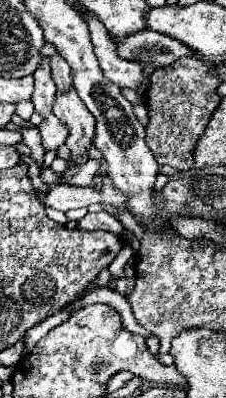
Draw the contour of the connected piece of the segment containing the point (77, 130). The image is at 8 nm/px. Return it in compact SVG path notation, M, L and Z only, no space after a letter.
M63 93L63 97L57 95L53 113L69 129L65 145L71 149L69 163L77 165L75 159L87 159L89 149L93 147L95 117L91 117L89 109L83 105L77 93Z

